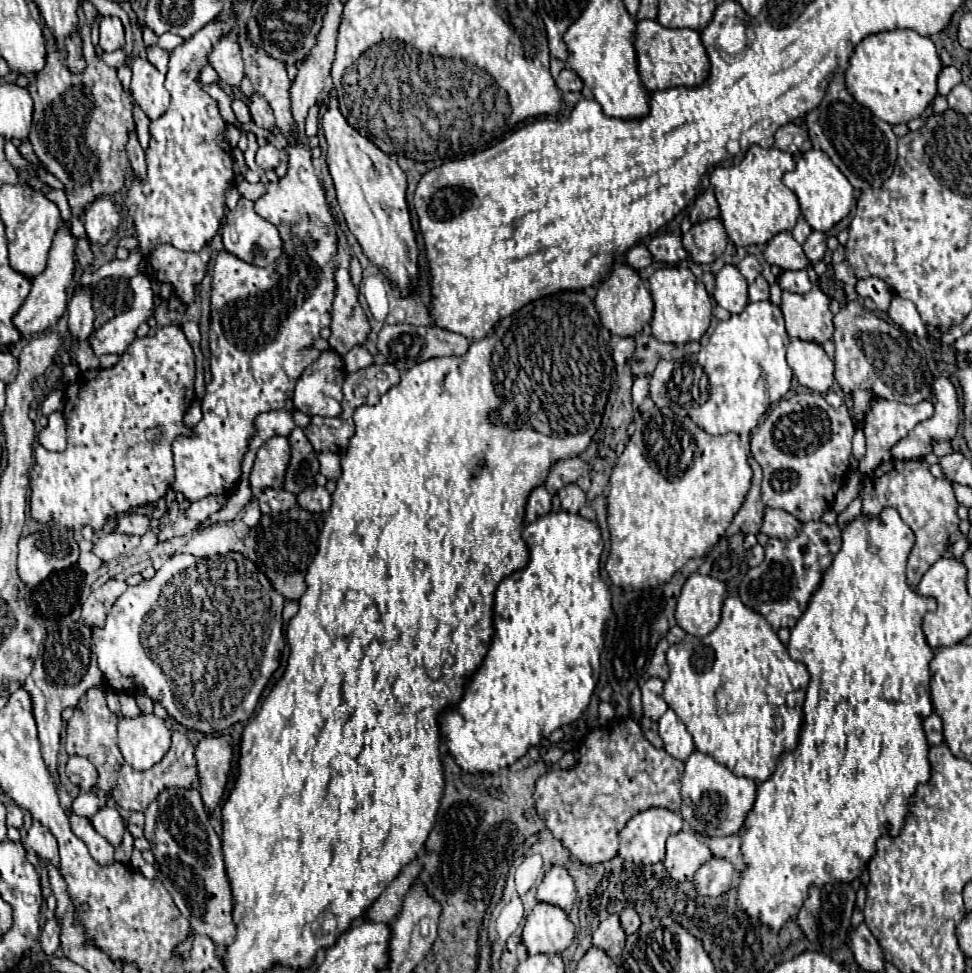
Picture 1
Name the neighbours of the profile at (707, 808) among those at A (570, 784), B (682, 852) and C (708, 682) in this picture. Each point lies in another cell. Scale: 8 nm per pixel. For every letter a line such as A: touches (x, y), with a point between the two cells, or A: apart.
A: touches (680, 786)
B: touches (694, 832)
C: touches (725, 766)

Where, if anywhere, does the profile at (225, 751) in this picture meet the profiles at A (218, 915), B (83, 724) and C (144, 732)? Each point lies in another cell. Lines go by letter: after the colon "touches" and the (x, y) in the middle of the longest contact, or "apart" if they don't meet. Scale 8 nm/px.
A: touches (202, 801)
B: touches (197, 766)
C: apart

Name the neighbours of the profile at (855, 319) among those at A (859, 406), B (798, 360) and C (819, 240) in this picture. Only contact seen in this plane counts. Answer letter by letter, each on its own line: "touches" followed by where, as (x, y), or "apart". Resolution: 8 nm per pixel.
A: touches (866, 390)
B: touches (834, 373)
C: apart

